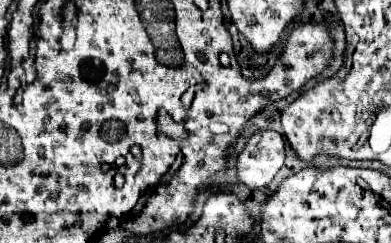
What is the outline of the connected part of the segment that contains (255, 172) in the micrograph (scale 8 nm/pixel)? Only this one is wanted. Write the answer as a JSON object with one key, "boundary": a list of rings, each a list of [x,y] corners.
{"boundary":[[[274,130],[256,132],[236,162],[237,176],[248,188],[264,188],[284,164],[284,138]]]}

